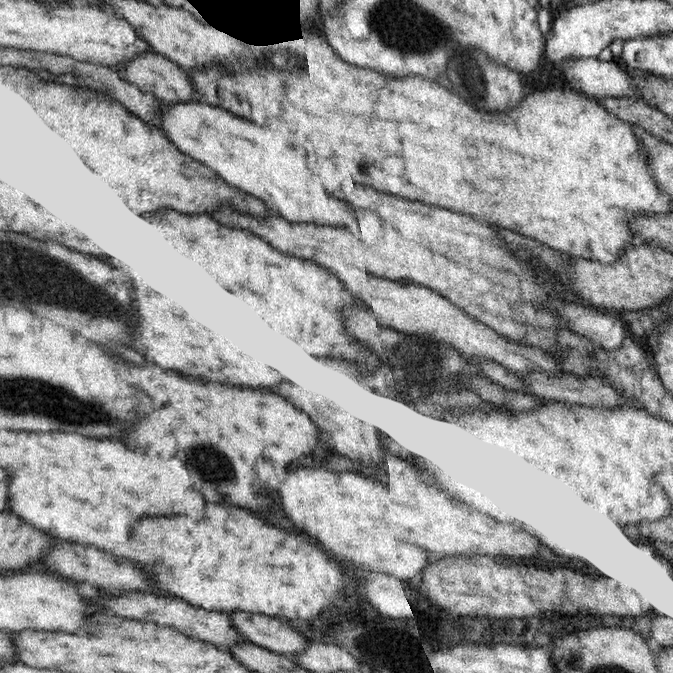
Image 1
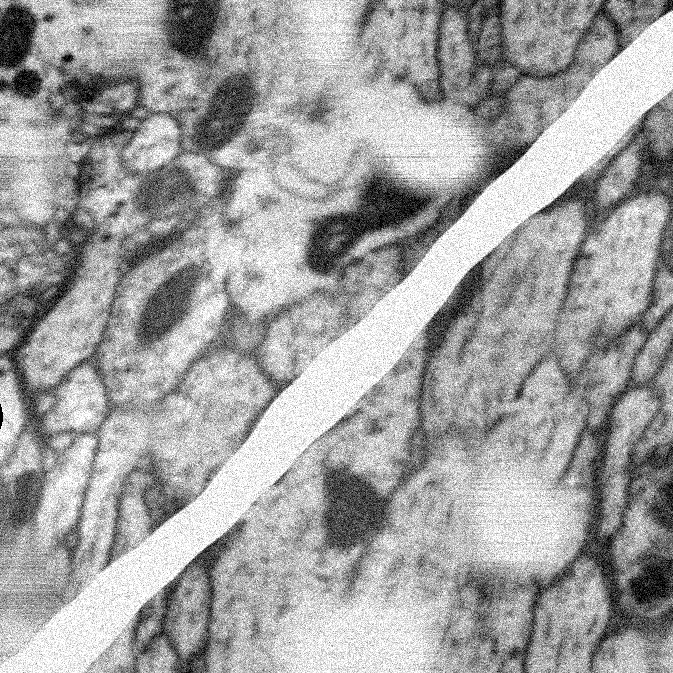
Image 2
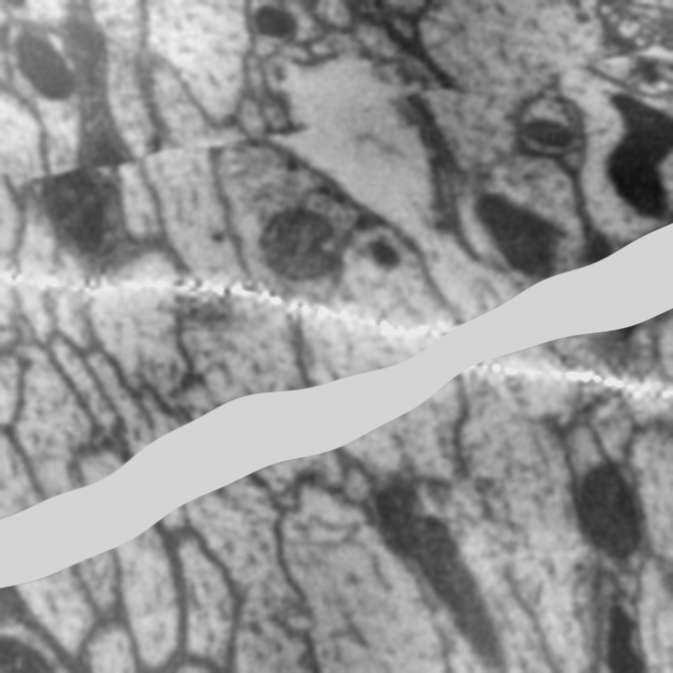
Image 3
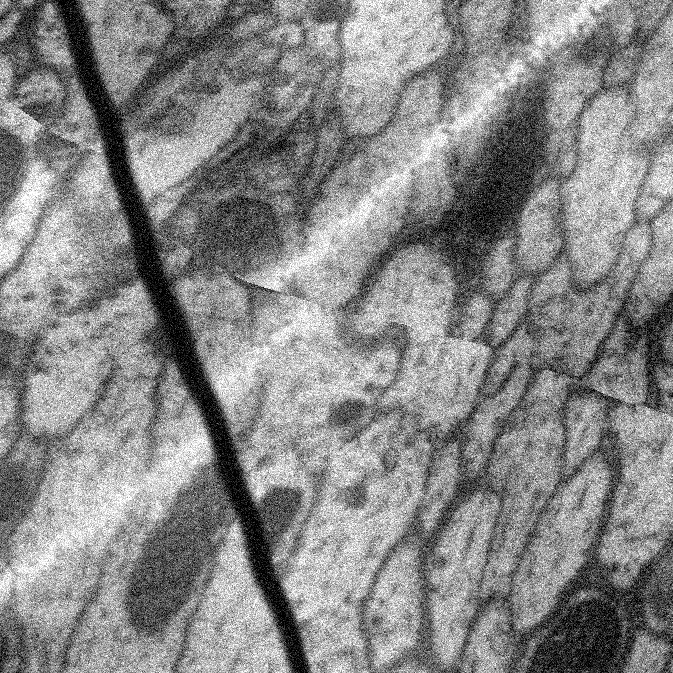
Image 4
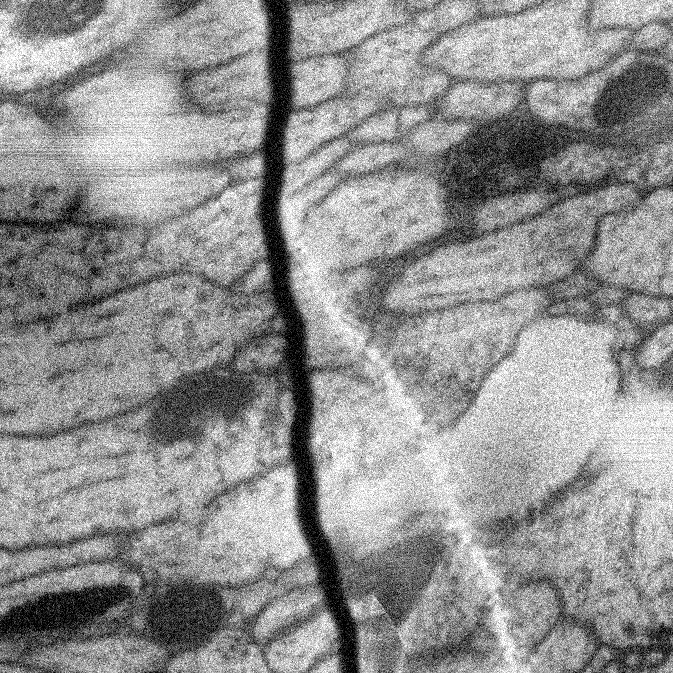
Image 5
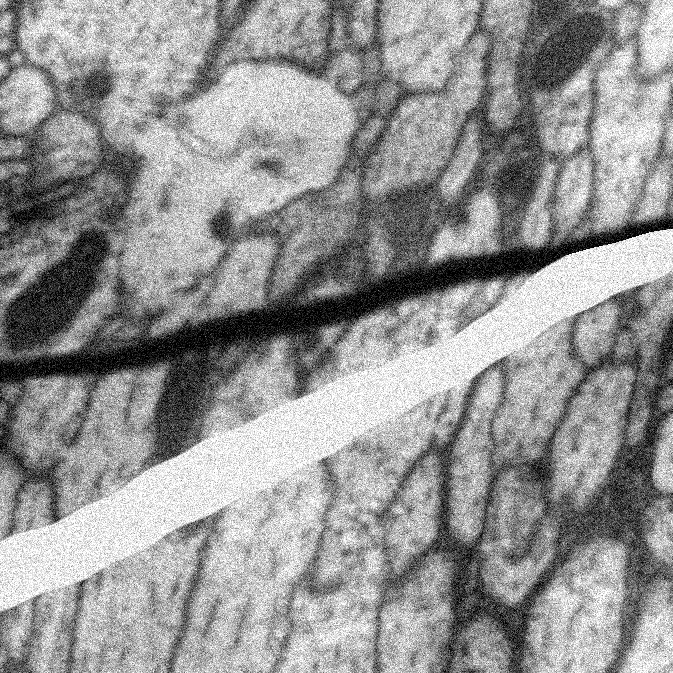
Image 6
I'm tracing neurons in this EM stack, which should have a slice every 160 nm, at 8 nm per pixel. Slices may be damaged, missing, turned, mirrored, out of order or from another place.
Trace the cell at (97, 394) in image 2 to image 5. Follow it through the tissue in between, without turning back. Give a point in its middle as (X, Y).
(291, 654)

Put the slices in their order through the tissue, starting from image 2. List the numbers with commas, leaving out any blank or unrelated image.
2, 6, 5, 3, 4, 1

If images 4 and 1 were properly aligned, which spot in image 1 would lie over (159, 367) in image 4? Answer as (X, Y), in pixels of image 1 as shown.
(283, 233)

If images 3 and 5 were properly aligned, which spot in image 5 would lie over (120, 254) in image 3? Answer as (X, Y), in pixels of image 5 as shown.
(414, 196)

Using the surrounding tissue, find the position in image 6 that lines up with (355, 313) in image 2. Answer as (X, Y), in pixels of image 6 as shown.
(248, 272)

